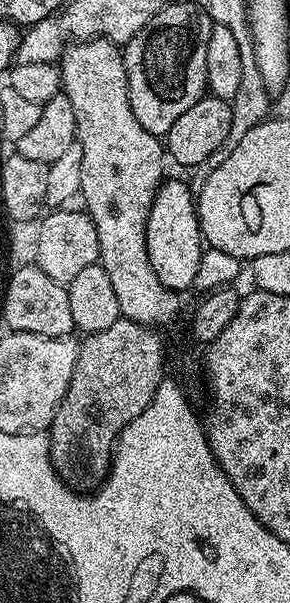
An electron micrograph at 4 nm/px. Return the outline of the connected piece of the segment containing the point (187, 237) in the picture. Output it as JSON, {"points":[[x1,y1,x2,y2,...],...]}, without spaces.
{"points":[[170,179,161,182,154,205,150,205,150,217,146,221,146,253,150,253,154,277,158,277,166,289,184,293,192,287,194,277,198,277,198,261,204,256,206,247,200,233,193,188,191,191,180,179]]}

